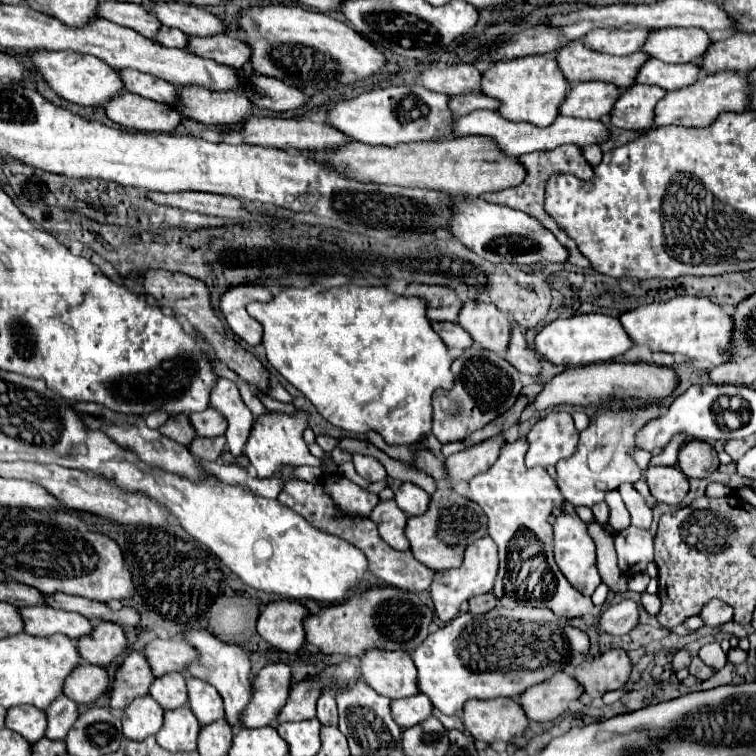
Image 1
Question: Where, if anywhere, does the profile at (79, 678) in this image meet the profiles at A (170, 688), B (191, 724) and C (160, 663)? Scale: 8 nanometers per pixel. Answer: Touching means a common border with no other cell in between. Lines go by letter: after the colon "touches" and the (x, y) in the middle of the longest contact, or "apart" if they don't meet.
A: apart
B: apart
C: apart

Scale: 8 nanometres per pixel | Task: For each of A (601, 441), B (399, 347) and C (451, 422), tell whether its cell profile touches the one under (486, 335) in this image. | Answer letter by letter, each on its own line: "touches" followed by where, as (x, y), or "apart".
A: apart
B: apart
C: touches (488, 349)

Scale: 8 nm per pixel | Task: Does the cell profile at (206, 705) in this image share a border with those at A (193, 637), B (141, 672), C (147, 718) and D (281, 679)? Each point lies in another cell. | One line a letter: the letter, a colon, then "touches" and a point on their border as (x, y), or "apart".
A: touches (214, 688)
B: apart
C: apart
D: apart

